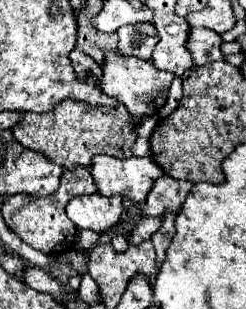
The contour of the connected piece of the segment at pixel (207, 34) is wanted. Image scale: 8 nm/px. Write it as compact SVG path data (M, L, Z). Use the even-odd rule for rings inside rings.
M191 29L187 47L193 55L195 65L209 65L213 61L223 59L221 53L221 35L211 33L209 29Z

